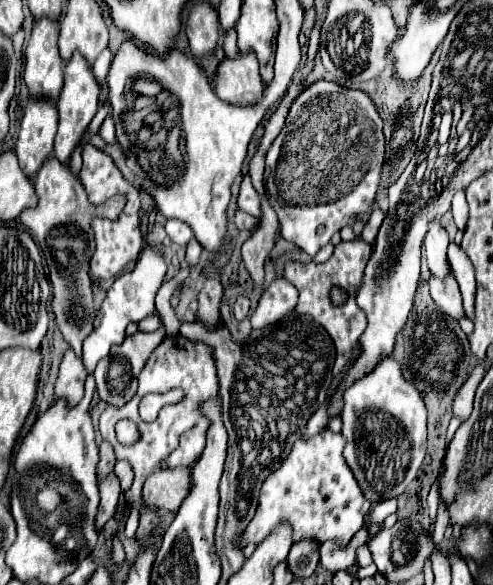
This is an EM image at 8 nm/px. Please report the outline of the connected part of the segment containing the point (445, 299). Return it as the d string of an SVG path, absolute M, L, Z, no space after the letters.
M448 275L444 281L432 277L428 281L428 285L430 285L432 299L436 301L436 305L444 313L448 313L454 319L462 319L466 315L464 307L462 307L462 295L460 295L460 289L458 289L458 283L456 283L454 275Z

